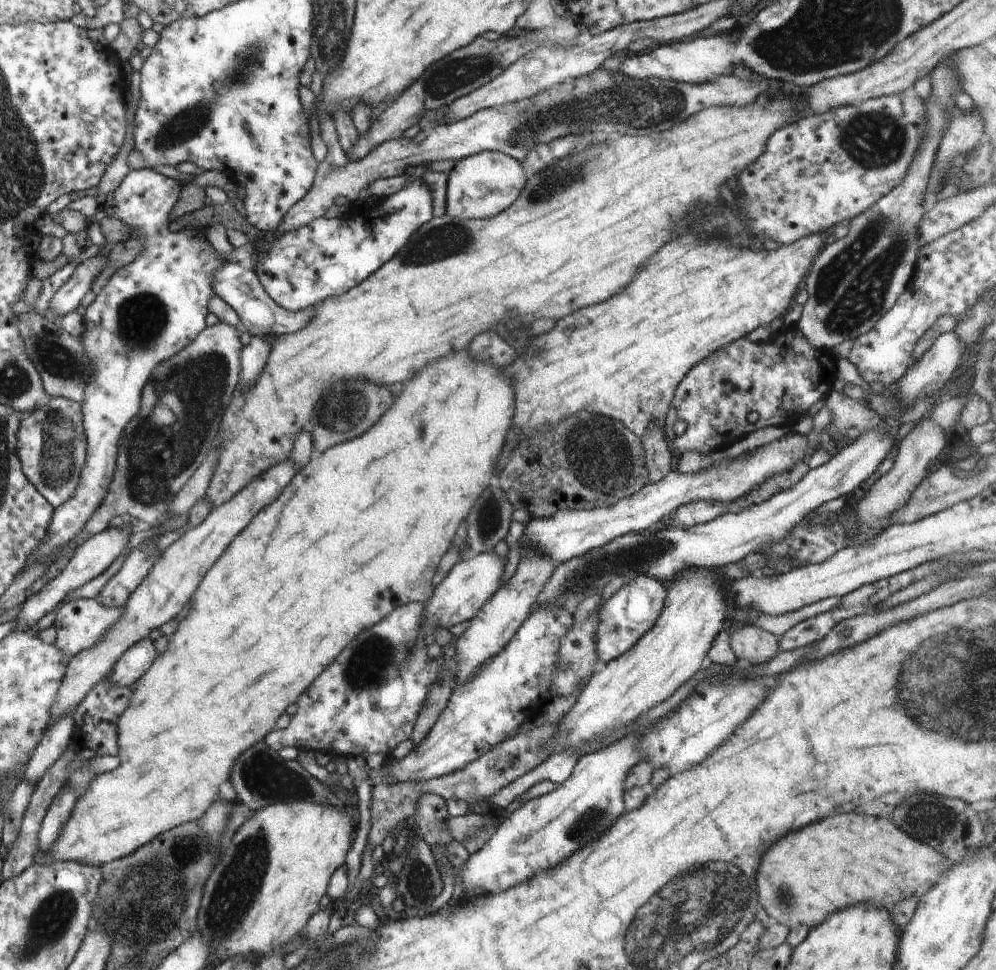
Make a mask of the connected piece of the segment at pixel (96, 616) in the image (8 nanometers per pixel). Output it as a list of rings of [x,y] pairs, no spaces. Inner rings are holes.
[[[78,597],[71,601],[62,602],[58,606],[53,624],[56,630],[56,648],[65,653],[67,657],[76,656],[82,650],[92,648],[122,618],[122,612],[124,612],[124,607],[106,608],[95,598]]]

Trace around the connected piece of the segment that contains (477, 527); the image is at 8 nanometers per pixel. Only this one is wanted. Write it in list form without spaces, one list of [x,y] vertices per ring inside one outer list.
[[[496,482],[491,483],[474,502],[474,508],[467,516],[466,544],[474,552],[492,551],[500,540],[505,540],[510,526],[512,504]]]

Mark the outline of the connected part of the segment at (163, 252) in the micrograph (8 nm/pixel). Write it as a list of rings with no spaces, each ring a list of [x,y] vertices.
[[[138,169],[138,170],[129,170],[128,174],[124,177],[122,182],[116,190],[113,192],[112,196],[112,207],[109,211],[112,212],[113,216],[116,218],[120,218],[128,228],[130,228],[130,232],[132,232],[133,237],[140,238],[142,242],[144,242],[144,248],[142,248],[142,252],[136,256],[136,259],[130,264],[125,265],[124,267],[116,270],[114,274],[110,277],[110,280],[104,284],[104,288],[95,295],[94,301],[88,307],[86,307],[86,314],[79,319],[75,323],[75,329],[78,331],[81,339],[82,339],[82,350],[84,350],[84,356],[88,356],[88,360],[90,360],[90,364],[92,364],[92,368],[94,368],[94,374],[92,378],[89,379],[89,382],[86,384],[86,388],[84,388],[84,400],[81,403],[81,411],[82,416],[84,417],[84,425],[85,425],[85,435],[86,435],[86,456],[88,459],[84,462],[84,468],[82,468],[82,472],[80,472],[81,482],[78,484],[77,494],[73,497],[73,499],[68,500],[65,504],[62,504],[62,507],[56,509],[56,515],[53,517],[53,522],[50,524],[49,536],[46,536],[46,540],[38,546],[37,551],[30,556],[27,565],[34,564],[34,562],[40,562],[40,560],[46,560],[46,558],[50,558],[52,554],[56,554],[56,550],[58,548],[62,548],[62,546],[66,546],[66,544],[70,544],[70,542],[74,542],[74,539],[80,532],[82,532],[82,528],[86,528],[86,524],[89,523],[89,520],[93,518],[96,514],[94,510],[98,508],[98,504],[100,504],[100,500],[106,496],[106,490],[108,490],[108,484],[113,484],[114,475],[117,474],[117,462],[118,462],[118,447],[120,446],[121,436],[126,432],[128,428],[128,424],[132,422],[132,420],[138,415],[138,412],[141,412],[141,396],[144,394],[144,388],[146,383],[150,380],[150,375],[153,374],[154,368],[160,364],[160,362],[164,362],[164,360],[168,360],[172,358],[174,354],[178,354],[182,348],[186,348],[188,344],[190,344],[204,328],[206,328],[206,315],[209,313],[208,310],[208,302],[210,302],[210,298],[214,296],[214,286],[212,286],[212,274],[220,268],[225,262],[218,256],[217,251],[212,247],[211,243],[205,237],[205,233],[202,233],[203,236],[200,238],[198,234],[194,234],[194,230],[182,229],[177,233],[170,232],[170,228],[168,227],[171,223],[168,218],[170,218],[170,212],[172,212],[172,207],[178,202],[178,196],[180,196],[180,190],[184,183],[179,180],[174,180],[174,178],[168,178],[159,172],[154,172],[154,170],[150,169]]]

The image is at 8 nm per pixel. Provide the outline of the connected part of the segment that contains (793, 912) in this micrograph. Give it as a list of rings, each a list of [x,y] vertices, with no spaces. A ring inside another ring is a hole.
[[[848,812],[824,818],[812,826],[808,824],[806,828],[790,832],[788,836],[774,842],[770,850],[764,852],[756,874],[758,902],[766,911],[766,915],[778,924],[785,924],[790,930],[798,926],[814,928],[822,924],[828,916],[850,906],[874,904],[876,908],[890,912],[900,900],[908,896],[920,898],[930,892],[930,888],[942,878],[942,874],[950,868],[952,862],[932,846],[910,838],[904,830],[896,828],[888,820]]]

